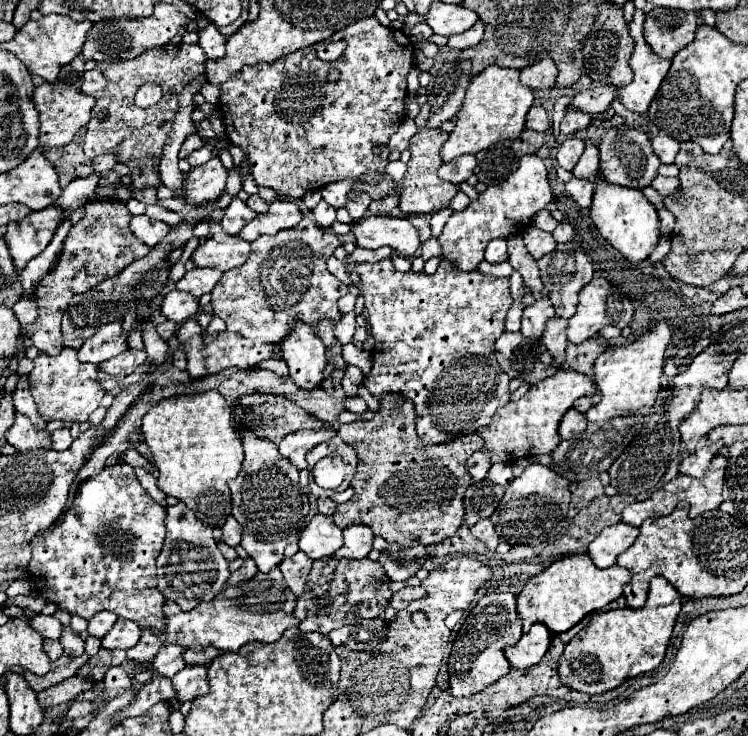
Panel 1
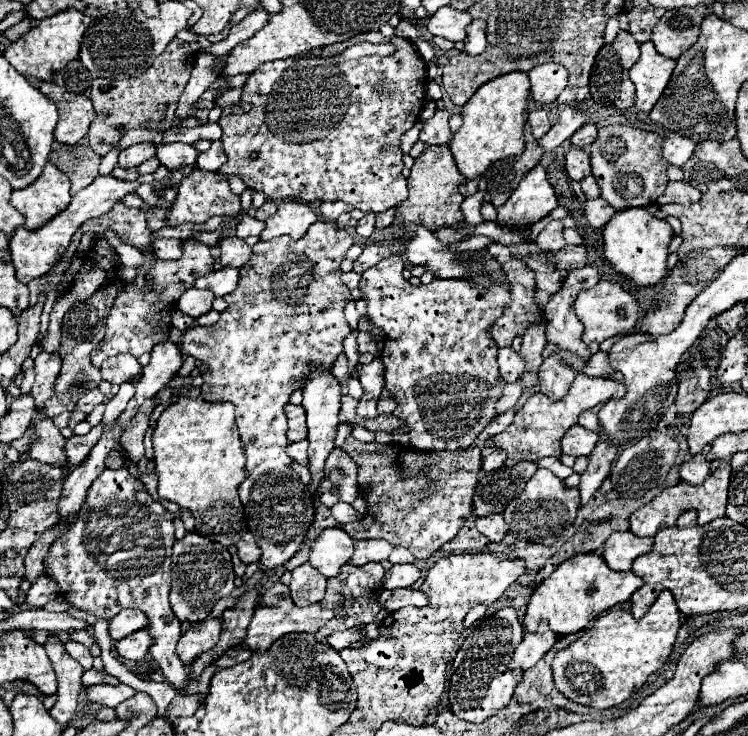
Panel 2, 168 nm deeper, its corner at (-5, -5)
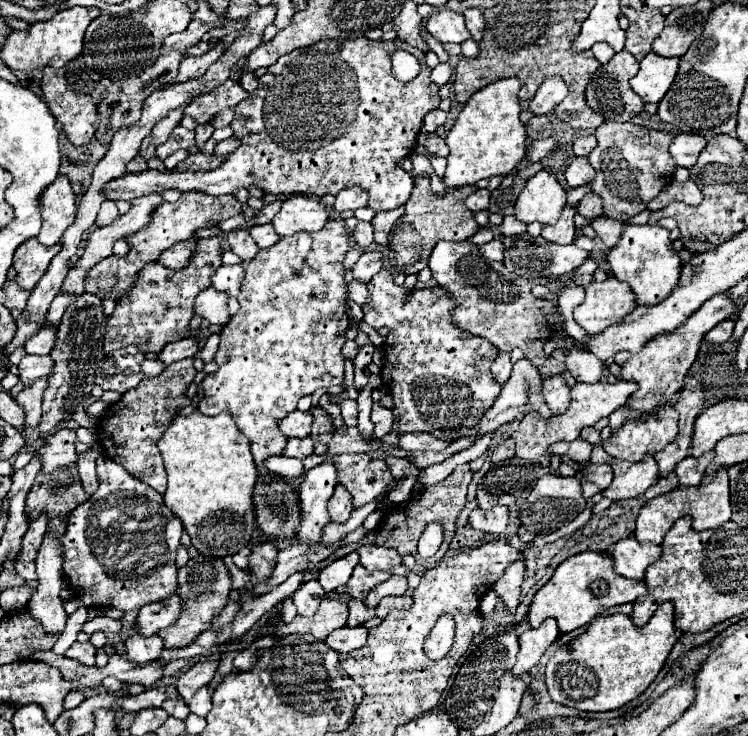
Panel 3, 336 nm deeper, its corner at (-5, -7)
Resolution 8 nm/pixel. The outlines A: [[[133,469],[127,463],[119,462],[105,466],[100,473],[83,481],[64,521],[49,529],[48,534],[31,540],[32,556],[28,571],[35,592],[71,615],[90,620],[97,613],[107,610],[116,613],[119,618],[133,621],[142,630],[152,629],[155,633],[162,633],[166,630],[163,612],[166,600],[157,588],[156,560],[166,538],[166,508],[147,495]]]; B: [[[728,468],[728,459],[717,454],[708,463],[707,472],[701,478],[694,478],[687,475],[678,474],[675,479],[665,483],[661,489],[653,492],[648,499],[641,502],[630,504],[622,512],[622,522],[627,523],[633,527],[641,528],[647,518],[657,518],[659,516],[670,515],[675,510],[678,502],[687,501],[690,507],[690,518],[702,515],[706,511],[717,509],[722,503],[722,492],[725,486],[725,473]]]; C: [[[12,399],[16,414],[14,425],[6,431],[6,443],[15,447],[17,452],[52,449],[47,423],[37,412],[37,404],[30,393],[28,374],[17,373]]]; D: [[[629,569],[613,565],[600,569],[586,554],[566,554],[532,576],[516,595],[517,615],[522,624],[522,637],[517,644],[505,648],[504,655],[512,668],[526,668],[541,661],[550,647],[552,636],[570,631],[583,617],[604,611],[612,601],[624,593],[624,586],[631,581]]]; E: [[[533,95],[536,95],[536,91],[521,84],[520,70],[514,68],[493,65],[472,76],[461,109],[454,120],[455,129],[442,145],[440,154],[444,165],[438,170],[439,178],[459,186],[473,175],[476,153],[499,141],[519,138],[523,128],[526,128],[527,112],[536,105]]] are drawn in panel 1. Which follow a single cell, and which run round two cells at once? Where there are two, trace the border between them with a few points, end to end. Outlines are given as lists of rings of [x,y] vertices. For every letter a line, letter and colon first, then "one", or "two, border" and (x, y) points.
A: one
B: one
C: two, border (16, 412), (25, 414), (40, 429), (45, 429)
D: two, border (522, 633), (526, 632), (536, 622), (541, 622), (553, 634)
E: two, border (474, 156), (472, 154), (462, 155), (451, 162), (444, 163)

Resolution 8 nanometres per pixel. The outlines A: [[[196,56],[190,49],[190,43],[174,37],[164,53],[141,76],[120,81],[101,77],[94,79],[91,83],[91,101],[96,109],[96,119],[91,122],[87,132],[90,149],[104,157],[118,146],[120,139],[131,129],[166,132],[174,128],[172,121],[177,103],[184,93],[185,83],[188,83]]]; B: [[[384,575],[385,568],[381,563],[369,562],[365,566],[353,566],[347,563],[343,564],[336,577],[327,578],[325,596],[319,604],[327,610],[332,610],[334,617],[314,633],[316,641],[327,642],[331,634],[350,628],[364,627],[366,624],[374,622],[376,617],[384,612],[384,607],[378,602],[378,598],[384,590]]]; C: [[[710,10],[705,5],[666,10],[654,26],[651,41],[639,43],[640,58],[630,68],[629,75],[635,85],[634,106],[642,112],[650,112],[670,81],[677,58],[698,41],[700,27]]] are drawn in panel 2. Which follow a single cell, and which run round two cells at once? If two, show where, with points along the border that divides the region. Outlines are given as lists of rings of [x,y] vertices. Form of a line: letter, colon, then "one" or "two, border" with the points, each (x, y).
A: one
B: one
C: two, border (651, 41), (659, 53), (676, 59)

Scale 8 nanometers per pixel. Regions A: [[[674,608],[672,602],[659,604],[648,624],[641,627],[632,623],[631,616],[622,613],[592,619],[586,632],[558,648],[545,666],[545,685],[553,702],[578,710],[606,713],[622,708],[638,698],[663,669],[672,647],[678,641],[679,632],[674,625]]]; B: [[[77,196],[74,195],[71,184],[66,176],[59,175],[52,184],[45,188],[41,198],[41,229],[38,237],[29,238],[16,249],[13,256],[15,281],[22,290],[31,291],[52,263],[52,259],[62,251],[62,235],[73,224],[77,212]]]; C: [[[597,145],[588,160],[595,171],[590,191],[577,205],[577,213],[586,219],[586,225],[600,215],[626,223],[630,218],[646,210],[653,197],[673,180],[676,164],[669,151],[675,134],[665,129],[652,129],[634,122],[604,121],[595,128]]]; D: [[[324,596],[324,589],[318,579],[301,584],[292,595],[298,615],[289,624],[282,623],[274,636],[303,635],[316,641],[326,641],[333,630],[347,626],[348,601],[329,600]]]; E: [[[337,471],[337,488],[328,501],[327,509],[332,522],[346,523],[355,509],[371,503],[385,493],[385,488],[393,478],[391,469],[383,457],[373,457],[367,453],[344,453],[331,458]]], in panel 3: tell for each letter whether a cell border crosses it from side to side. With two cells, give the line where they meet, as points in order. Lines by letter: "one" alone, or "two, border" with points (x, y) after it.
A: one
B: two, border (37, 237), (45, 245), (60, 243)
C: two, border (592, 191), (601, 199), (603, 214)
D: two, border (324, 598), (320, 601), (312, 616), (298, 615)
E: two, border (338, 485), (340, 484), (347, 491), (355, 508)

